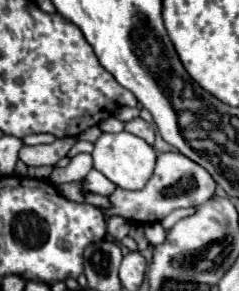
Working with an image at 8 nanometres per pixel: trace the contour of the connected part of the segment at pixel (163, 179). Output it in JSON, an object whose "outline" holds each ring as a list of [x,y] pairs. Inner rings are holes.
{"outline":[[[173,151],[173,153],[159,153],[155,173],[149,179],[149,183],[141,191],[127,191],[127,189],[115,189],[115,193],[109,197],[113,203],[113,209],[105,209],[111,215],[121,215],[133,223],[153,223],[163,217],[167,217],[177,207],[197,207],[211,199],[215,195],[215,181],[213,177],[195,161],[187,159],[185,155]]]}

